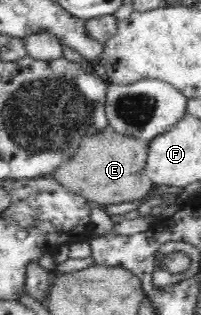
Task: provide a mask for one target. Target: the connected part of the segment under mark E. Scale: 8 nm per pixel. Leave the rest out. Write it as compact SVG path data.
M107 125L97 132L97 136L83 138L79 150L49 175L69 192L101 205L133 202L142 199L154 187L150 178L141 176L146 166L149 145L149 142L139 138L123 136Z

